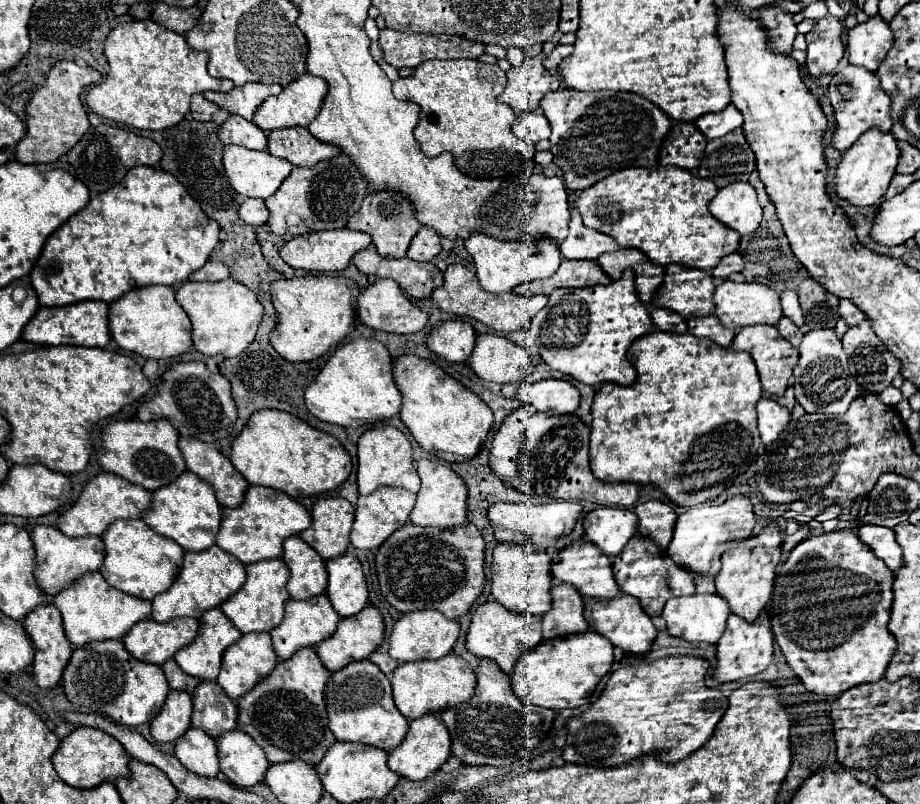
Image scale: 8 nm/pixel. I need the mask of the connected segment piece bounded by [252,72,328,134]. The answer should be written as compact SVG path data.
M302 74L298 80L294 80L292 84L288 84L278 96L270 96L266 98L256 114L254 114L254 120L266 134L272 132L272 130L278 130L278 128L290 128L290 126L308 126L316 116L318 116L318 110L322 106L322 100L328 92L328 86L326 86L326 80L324 78L318 78L318 76L312 76L312 74Z

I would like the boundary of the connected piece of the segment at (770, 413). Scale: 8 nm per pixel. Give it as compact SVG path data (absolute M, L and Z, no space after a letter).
M762 398L758 402L758 428L764 444L774 442L774 438L778 438L778 434L788 426L788 422L790 422L790 412L784 406L780 406L776 400Z

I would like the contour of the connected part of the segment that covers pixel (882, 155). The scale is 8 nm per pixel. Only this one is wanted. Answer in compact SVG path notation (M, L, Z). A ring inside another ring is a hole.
M870 128L866 134L854 142L850 150L842 154L842 160L836 170L836 192L840 198L848 200L856 206L872 206L878 204L880 198L886 194L892 176L896 174L896 164L900 158L898 140L892 132L882 132L878 128Z

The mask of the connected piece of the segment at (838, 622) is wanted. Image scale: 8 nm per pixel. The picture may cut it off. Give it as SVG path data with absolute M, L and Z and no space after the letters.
M834 530L820 536L802 540L782 564L782 572L776 578L770 622L774 638L786 656L788 666L804 682L808 692L838 696L852 686L864 682L878 682L890 658L894 656L894 636L888 632L888 618L892 608L892 570L864 544L854 530Z

